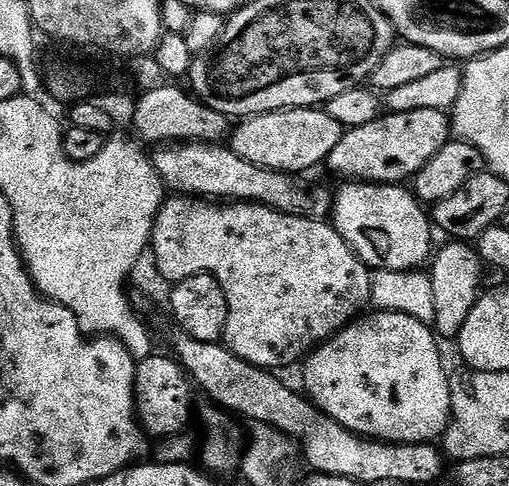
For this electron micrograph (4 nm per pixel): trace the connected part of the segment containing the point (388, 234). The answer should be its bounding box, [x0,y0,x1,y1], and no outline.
[331,183,435,271]

